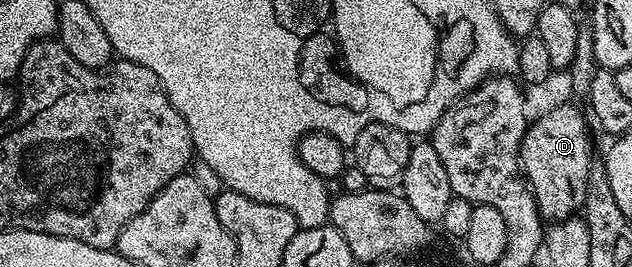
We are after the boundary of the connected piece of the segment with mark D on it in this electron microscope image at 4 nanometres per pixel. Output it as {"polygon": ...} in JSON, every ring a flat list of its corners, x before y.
{"polygon":[[556,105,553,109,546,110,537,121,535,118,529,124,528,130,524,132,520,148,520,171,528,180,528,186,532,189,538,211,545,222,565,221,567,217,583,210,588,175,594,168,592,133,588,130,589,118,585,117,572,105]]}

